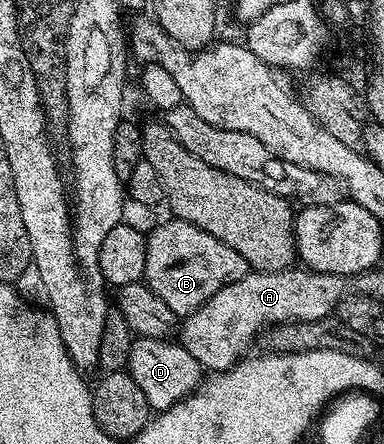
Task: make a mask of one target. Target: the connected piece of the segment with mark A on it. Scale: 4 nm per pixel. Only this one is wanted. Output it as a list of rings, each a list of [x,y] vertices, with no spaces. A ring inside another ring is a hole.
[[[304,266],[284,268],[278,272],[250,270],[246,276],[219,290],[219,294],[215,294],[199,310],[180,321],[179,343],[201,364],[202,369],[213,374],[228,372],[241,363],[253,339],[268,324],[284,326],[290,322],[322,320],[325,316],[334,315],[346,291],[345,284],[342,277],[311,272]]]

